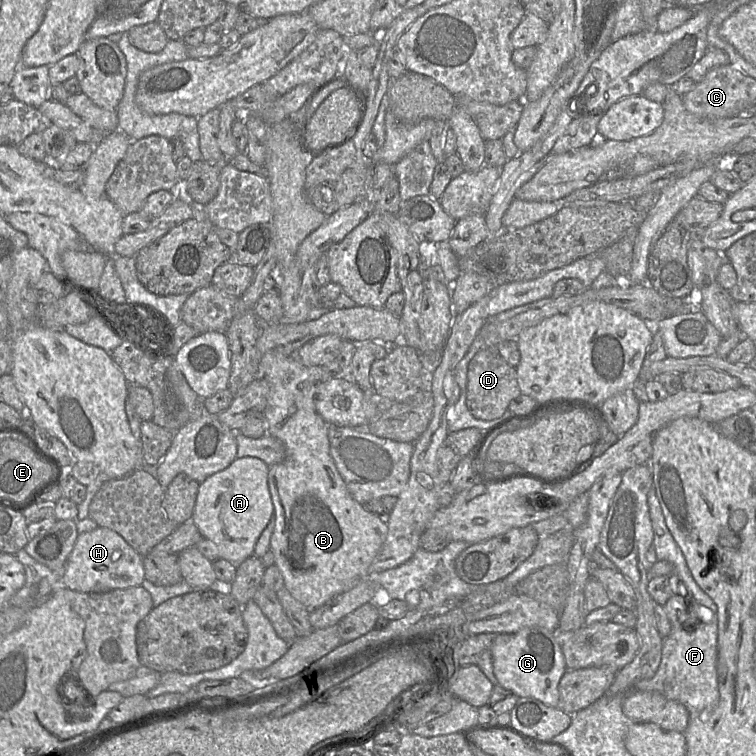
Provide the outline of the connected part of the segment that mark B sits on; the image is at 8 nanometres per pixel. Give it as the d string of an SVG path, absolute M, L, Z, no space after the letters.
M275 350L262 354L257 372L257 378L267 378L272 384L271 397L263 411L267 434L280 440L285 447L284 460L268 466L268 488L275 520L270 549L282 574L284 587L309 611L323 606L367 578L369 567L388 533L388 526L379 515L367 511L351 497L330 455L327 422L317 413L313 395L315 387L331 378L332 373L339 373L335 361L327 365L305 366L294 356Z

